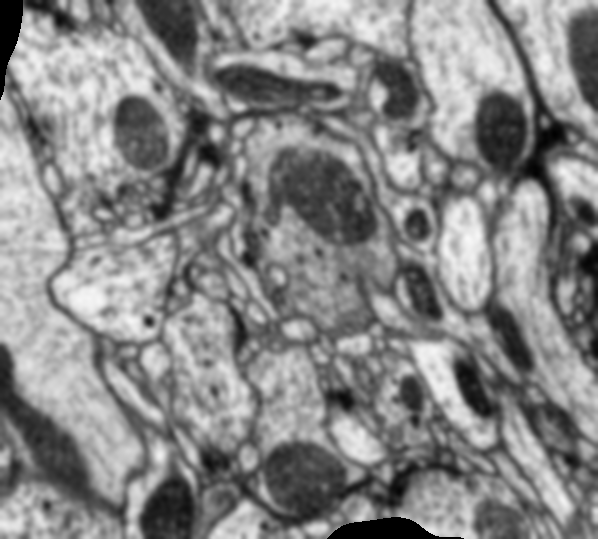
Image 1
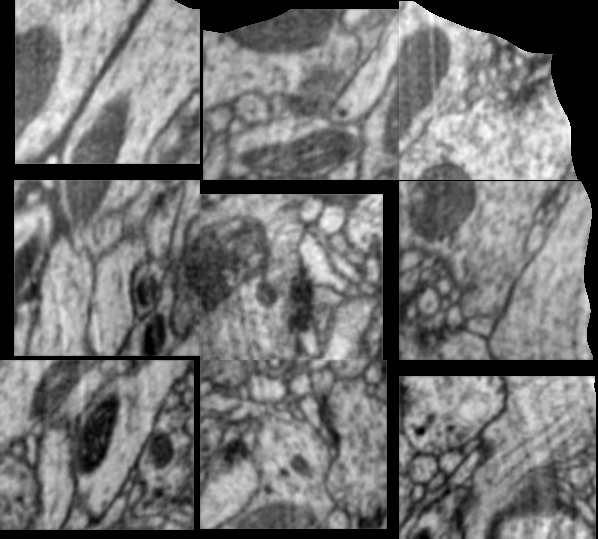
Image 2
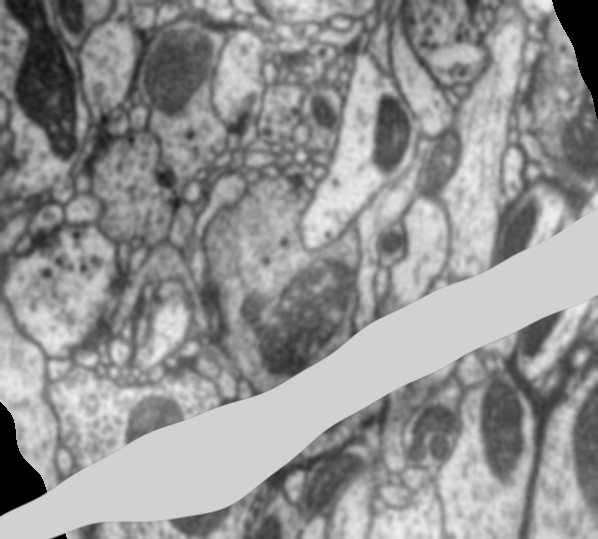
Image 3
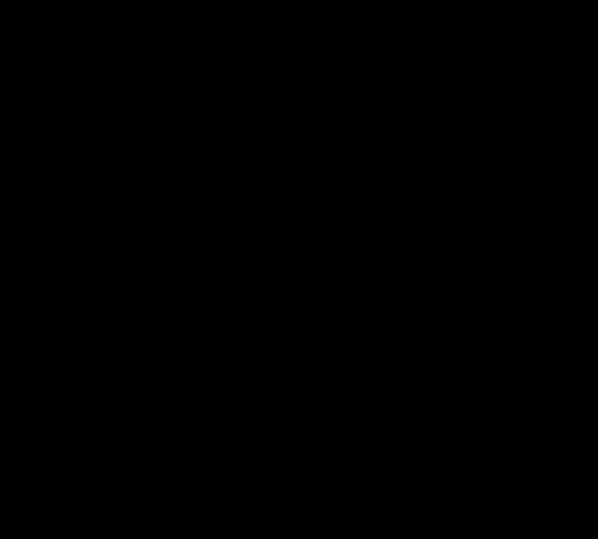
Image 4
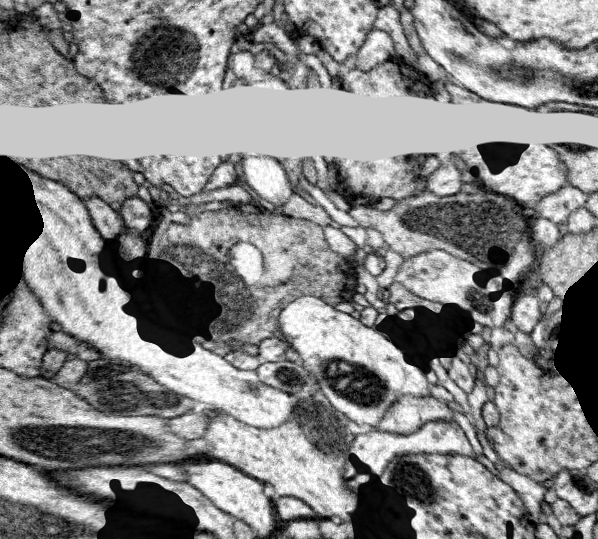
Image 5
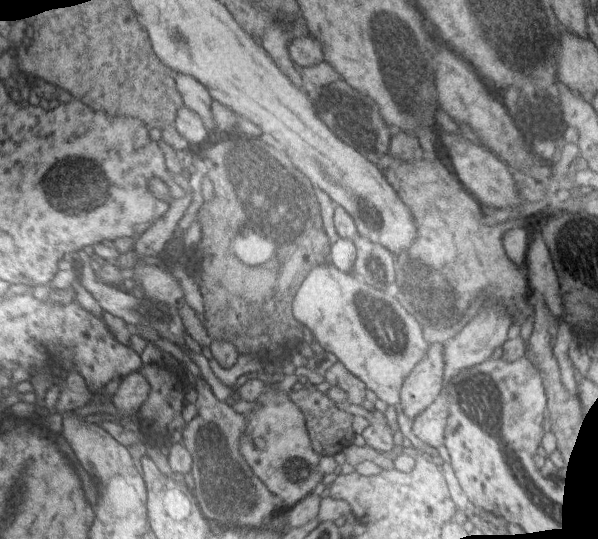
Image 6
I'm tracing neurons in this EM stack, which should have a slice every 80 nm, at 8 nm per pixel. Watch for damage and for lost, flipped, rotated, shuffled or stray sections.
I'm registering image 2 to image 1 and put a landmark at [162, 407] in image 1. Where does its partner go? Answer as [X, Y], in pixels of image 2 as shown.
[423, 506]

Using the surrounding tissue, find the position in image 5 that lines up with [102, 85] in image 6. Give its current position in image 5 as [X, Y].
[71, 87]

